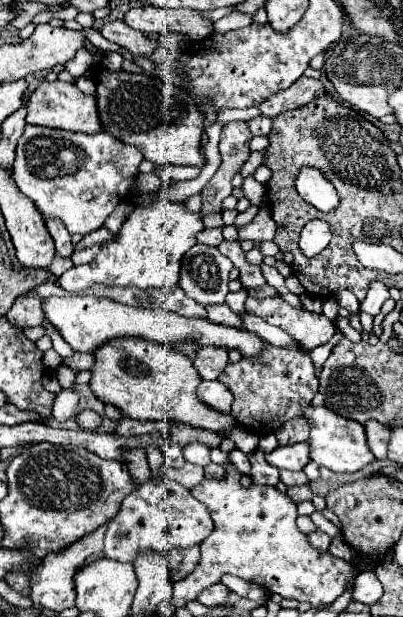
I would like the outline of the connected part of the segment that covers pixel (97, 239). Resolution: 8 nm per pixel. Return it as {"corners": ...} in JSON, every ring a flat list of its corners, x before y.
{"corners":[[100,227,100,229,96,229,96,231,88,233,88,235,84,235,82,241,76,245,76,249,84,249,84,247,90,247,90,245,104,245,104,243,108,243,112,237,114,237,114,235,112,235,106,227]]}

